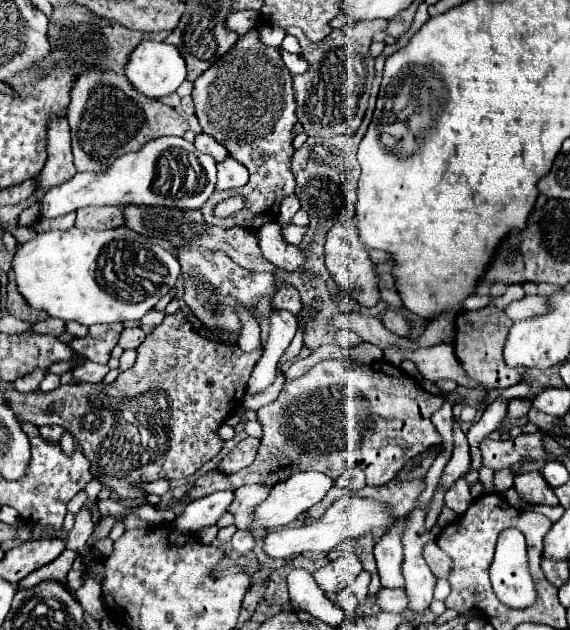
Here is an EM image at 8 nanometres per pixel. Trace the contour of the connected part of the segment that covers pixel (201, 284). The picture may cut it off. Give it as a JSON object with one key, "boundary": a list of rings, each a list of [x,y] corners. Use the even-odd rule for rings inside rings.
{"boundary":[[[180,249],[178,257],[182,265],[182,277],[184,277],[184,301],[192,309],[192,313],[208,327],[228,331],[230,335],[238,335],[240,331],[240,319],[236,317],[236,305],[254,311],[256,301],[268,293],[274,295],[274,275],[258,275],[252,271],[242,269],[226,253],[214,253],[206,249]]]}

